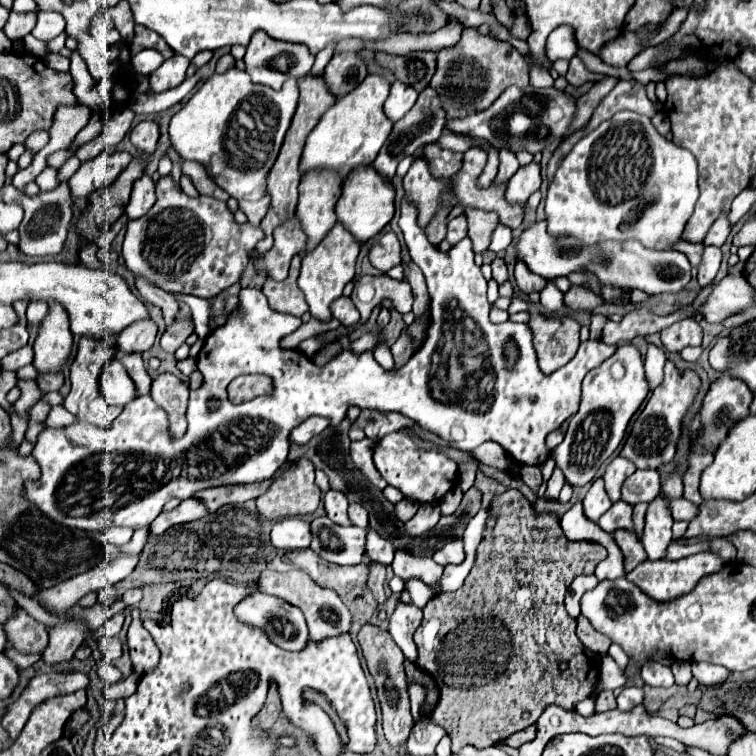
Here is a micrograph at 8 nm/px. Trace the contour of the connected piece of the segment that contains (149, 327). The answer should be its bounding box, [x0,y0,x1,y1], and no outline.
[116,319,158,359]

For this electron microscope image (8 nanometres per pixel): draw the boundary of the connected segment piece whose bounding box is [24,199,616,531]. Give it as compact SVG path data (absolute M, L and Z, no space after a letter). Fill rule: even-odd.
M402 199L400 229L404 243L412 261L420 267L426 277L430 293L430 327L422 347L410 357L410 361L398 371L384 371L372 353L362 353L356 357L346 349L342 355L334 357L330 363L318 367L300 351L286 351L279 341L298 329L302 319L290 314L278 313L268 307L268 299L258 289L240 291L238 309L242 315L232 313L228 323L214 329L200 349L197 368L203 375L202 385L190 390L187 420L188 431L182 439L172 441L168 435L168 417L152 401L152 397L138 397L130 401L124 411L116 417L112 427L100 429L92 423L78 421L62 429L46 427L36 441L32 455L42 467L42 477L38 481L28 481L24 495L52 521L84 529L84 531L104 531L110 525L122 525L130 529L140 529L152 523L160 515L162 507L170 499L188 499L196 491L220 485L248 485L262 483L274 477L276 469L288 459L288 435L306 417L320 415L340 423L350 407L374 409L382 413L400 413L416 421L422 429L440 435L444 441L452 443L460 451L470 451L484 441L496 441L518 465L542 465L550 457L546 447L546 435L558 429L568 417L576 415L580 405L582 379L588 371L602 365L614 355L616 345L606 345L602 341L586 341L580 345L576 357L552 375L540 373L536 365L536 353L532 345L532 331L526 323L500 323L494 325L488 319L488 299L486 299L486 279L480 267L474 263L472 243L468 237L454 245L448 253L440 253L426 237L424 229L416 225L416 207ZM514 341L520 349L520 357L514 365L506 363L504 345ZM262 373L272 377L274 389L270 395L256 397L242 405L232 405L226 395L226 385L238 375Z

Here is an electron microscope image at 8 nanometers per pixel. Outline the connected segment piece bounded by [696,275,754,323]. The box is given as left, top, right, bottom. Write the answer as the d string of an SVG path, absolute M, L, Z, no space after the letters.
M726 275L720 279L712 293L706 297L706 301L696 309L700 317L704 317L708 323L720 323L724 317L730 317L734 311L746 309L752 305L754 293L750 291L750 285L742 277Z

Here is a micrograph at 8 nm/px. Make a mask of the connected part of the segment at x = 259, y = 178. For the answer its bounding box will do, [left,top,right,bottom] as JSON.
[170,67,298,227]

